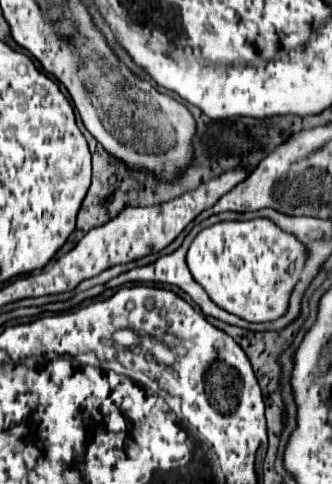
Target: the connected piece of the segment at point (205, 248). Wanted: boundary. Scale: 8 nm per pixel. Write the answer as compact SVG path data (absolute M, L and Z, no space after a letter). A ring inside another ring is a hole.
M269 219L225 221L203 229L193 239L187 265L195 281L227 312L245 321L267 323L283 317L289 309L289 297L305 263L305 251L299 253L299 249L305 249L305 245ZM291 269L295 271L289 275Z

